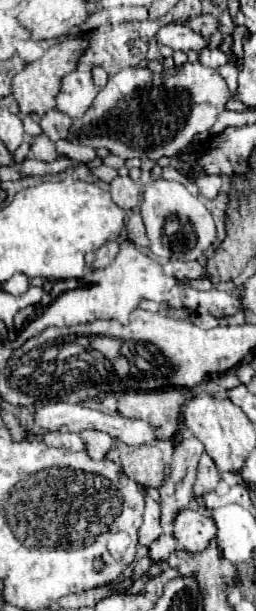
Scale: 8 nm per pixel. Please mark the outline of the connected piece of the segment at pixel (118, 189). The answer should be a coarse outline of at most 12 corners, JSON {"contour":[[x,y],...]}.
{"contour":[[117,176],[109,184],[111,198],[123,210],[135,210],[141,188]]}

